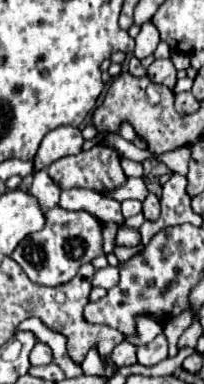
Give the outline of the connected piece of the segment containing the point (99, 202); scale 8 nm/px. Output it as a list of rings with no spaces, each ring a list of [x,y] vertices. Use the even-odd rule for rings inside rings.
[[[67,189],[67,191],[61,191],[59,207],[67,209],[67,211],[87,211],[87,213],[95,215],[103,223],[107,223],[107,221],[113,221],[117,225],[125,223],[123,215],[121,215],[119,201],[107,199],[101,193],[91,191],[91,189]]]

